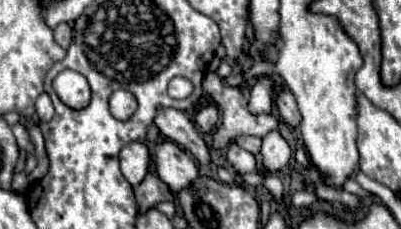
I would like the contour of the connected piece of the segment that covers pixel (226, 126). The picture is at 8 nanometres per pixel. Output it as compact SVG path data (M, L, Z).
M209 72L202 82L203 90L215 100L215 104L219 106L221 114L223 114L223 124L215 130L213 134L213 146L215 148L223 148L229 144L229 140L233 140L239 134L251 134L257 138L265 138L267 132L271 130L279 130L279 118L275 114L251 114L247 108L249 102L249 88L247 86L227 86L221 82L221 78L215 72Z

